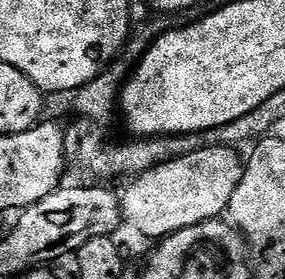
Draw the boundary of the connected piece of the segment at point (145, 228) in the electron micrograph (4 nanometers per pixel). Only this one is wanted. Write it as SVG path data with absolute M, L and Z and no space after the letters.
M219 145L213 149L196 148L192 154L176 158L164 165L154 166L152 170L139 174L131 182L125 193L122 193L122 217L144 237L163 239L186 227L194 227L203 221L214 221L223 218L228 211L228 204L244 174L245 162L236 158L237 150Z

